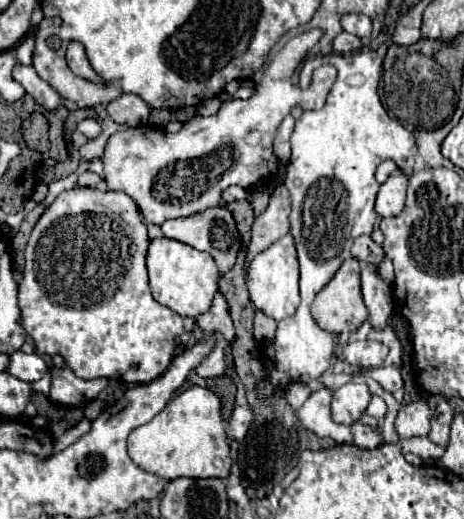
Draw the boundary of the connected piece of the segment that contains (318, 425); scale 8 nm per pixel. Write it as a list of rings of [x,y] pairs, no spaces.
[[[320,388],[318,392],[314,392],[304,406],[298,410],[298,420],[300,424],[318,434],[320,438],[332,438],[336,444],[352,444],[352,432],[350,426],[344,424],[336,424],[330,416],[330,402],[332,402],[332,394],[328,388]]]

